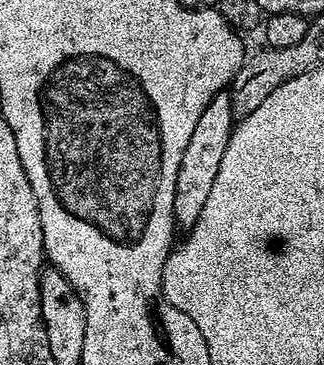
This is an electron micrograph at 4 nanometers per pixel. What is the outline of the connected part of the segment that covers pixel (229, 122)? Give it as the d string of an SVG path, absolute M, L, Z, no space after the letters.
M230 91L218 92L201 110L201 119L185 145L185 154L181 157L181 170L177 170L177 186L173 194L173 214L175 223L180 229L190 230L201 218L201 209L209 198L209 190L213 190L213 182L217 178L217 170L221 170L221 158L225 158L225 149L229 146L229 138L235 130L237 117L234 114Z

